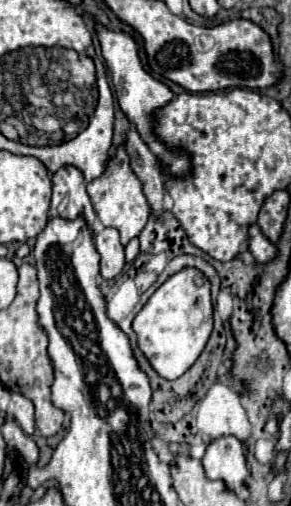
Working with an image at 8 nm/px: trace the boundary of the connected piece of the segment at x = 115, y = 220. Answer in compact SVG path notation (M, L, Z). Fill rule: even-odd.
M121 144L117 148L115 156L107 162L103 174L99 178L87 182L87 192L89 192L89 198L93 202L93 208L95 208L99 222L103 226L117 228L123 244L127 244L131 238L139 236L139 232L143 230L143 226L150 217L151 210L145 194L143 194L141 182L137 180L137 176L133 174L133 170L129 166L129 154L125 150L125 144Z

